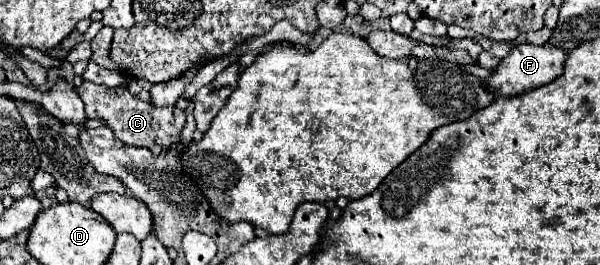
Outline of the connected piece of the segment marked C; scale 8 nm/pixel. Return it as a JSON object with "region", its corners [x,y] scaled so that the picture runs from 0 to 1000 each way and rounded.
{"region":[[[140,306],[133,328],[127,328],[130,366],[140,381],[143,396],[143,434],[153,442],[167,442],[177,449],[183,487],[190,494],[190,509],[210,540],[210,547],[223,547],[223,555],[253,555],[253,547],[267,547],[267,555],[283,555],[290,540],[300,532],[300,494],[310,472],[310,426],[297,404],[270,404],[260,411],[250,389],[233,381],[227,358],[220,358],[213,336],[180,336],[173,321],[160,321],[150,306]]]}

